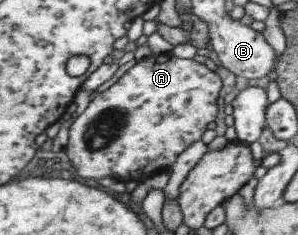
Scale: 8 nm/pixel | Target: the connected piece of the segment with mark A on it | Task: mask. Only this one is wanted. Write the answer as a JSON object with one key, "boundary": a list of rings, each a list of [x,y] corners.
{"boundary":[[[170,53],[148,55],[121,73],[107,89],[97,93],[69,124],[63,160],[81,178],[140,180],[154,172],[169,169],[175,157],[191,143],[200,140],[205,126],[215,120],[215,100],[220,88],[219,77],[193,59],[177,58]]]}

